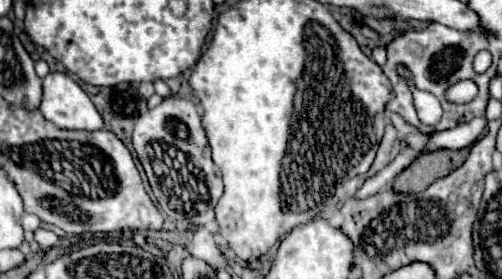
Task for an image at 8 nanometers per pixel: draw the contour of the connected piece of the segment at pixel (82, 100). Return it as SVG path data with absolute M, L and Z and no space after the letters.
M49 73L43 79L41 113L61 129L103 129L103 119L87 93L67 75Z

